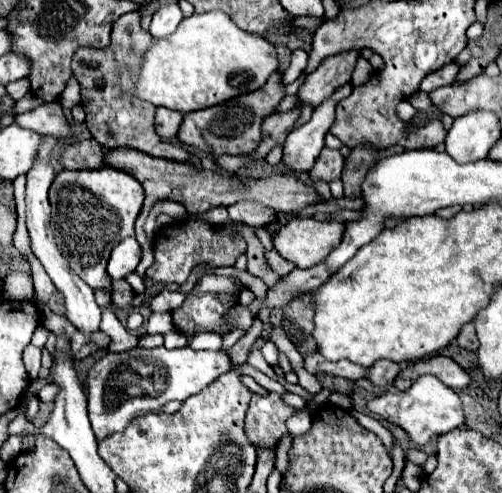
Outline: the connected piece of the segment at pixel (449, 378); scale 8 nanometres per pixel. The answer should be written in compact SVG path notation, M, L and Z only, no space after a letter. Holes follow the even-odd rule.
M433 355L433 357L407 365L403 369L403 375L395 379L395 387L399 391L405 391L423 373L435 375L439 381L443 381L451 389L463 389L469 383L469 375L453 359L443 357L443 355ZM409 373L411 373L411 379L409 379Z

